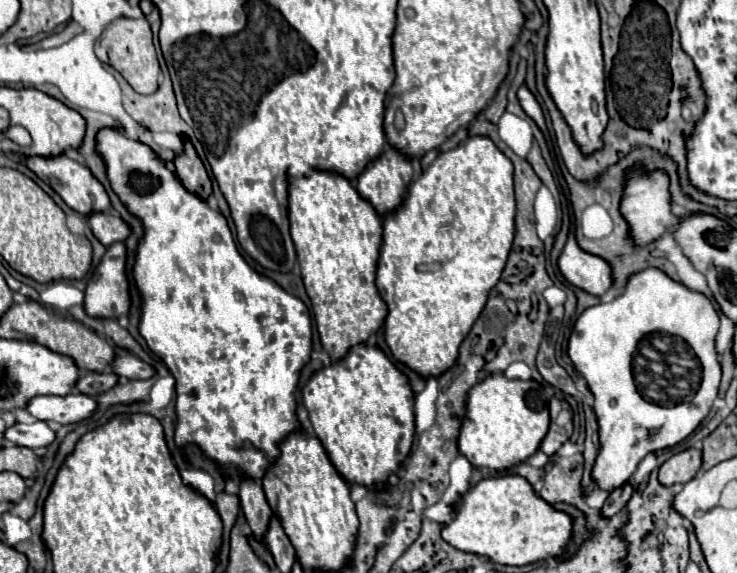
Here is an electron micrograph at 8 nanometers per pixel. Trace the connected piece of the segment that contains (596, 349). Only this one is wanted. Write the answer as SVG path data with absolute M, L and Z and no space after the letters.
M645 268L629 276L627 282L633 282L627 286L639 288L627 288L629 292L623 292L613 302L587 308L577 318L567 348L575 370L587 380L595 398L593 410L599 424L601 448L591 478L605 492L621 488L647 454L671 448L685 440L709 414L721 380L721 366L715 352L719 316L711 302L703 294L691 292L683 284L671 280L659 268Z

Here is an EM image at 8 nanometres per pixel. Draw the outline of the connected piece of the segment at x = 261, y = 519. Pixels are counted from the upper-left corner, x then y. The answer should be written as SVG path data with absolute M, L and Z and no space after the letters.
M243 478L239 484L239 500L241 500L241 510L247 518L251 532L257 538L263 538L271 518L271 508L265 498L263 486L253 478Z

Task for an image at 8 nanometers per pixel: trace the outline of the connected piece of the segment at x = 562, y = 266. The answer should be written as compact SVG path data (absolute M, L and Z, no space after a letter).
M573 234L567 238L567 244L559 256L557 266L571 286L581 288L593 296L605 294L611 286L609 264L599 256L583 252L577 246Z

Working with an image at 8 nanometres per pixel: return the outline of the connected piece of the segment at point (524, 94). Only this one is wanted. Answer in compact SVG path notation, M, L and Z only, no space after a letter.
M521 86L521 88L519 88L517 98L519 98L519 104L521 104L521 108L525 110L525 114L527 114L531 120L535 120L535 124L537 124L543 132L547 132L547 128L545 128L545 118L543 118L543 110L541 110L539 102L535 100L535 96L527 90L527 86Z

